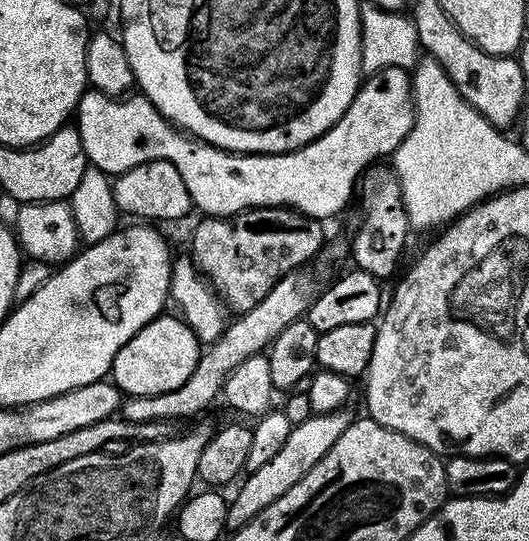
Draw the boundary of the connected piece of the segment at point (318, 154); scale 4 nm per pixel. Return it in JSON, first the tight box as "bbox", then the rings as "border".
{"bbox":[73,67,415,220],"border":[[[387,67],[384,70],[377,71],[370,75],[360,85],[358,92],[353,96],[353,104],[349,104],[349,108],[345,112],[345,116],[341,116],[341,120],[337,120],[337,124],[333,124],[333,128],[329,128],[321,136],[317,136],[317,140],[313,140],[309,144],[305,144],[296,150],[290,150],[284,154],[233,154],[230,150],[222,150],[216,146],[211,146],[207,142],[201,142],[197,138],[188,136],[178,126],[172,126],[163,113],[153,105],[153,103],[143,97],[142,93],[135,92],[130,96],[122,98],[110,98],[108,94],[103,94],[100,90],[88,89],[81,96],[79,105],[73,114],[73,122],[77,127],[81,136],[81,148],[85,148],[85,156],[90,165],[101,168],[109,176],[118,176],[129,172],[129,168],[137,168],[137,164],[145,164],[149,160],[165,160],[169,164],[173,164],[173,168],[177,168],[177,172],[181,172],[181,180],[185,180],[185,188],[189,188],[189,196],[191,197],[191,205],[198,213],[203,216],[212,218],[229,218],[236,214],[243,213],[248,208],[256,206],[285,206],[292,210],[299,211],[300,214],[306,214],[309,218],[318,218],[320,220],[328,220],[334,214],[339,214],[347,206],[347,201],[351,198],[351,193],[356,193],[357,183],[362,179],[368,166],[378,163],[379,158],[379,138],[391,138],[398,132],[406,132],[413,128],[415,123],[415,99],[411,92],[412,75],[406,69],[401,67]]]}

